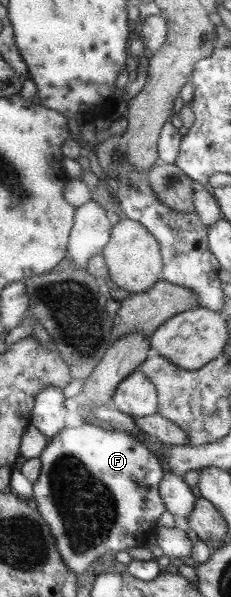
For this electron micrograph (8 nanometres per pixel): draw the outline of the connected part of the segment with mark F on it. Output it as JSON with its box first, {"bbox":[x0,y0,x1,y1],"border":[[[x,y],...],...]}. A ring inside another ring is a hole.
{"bbox":[33,422,166,574],"border":[[[89,422],[75,428],[66,428],[52,439],[41,459],[44,468],[34,487],[33,504],[52,526],[58,548],[61,549],[66,564],[76,574],[90,569],[96,559],[108,555],[110,551],[144,546],[150,533],[157,527],[159,518],[166,511],[160,491],[164,477],[163,465],[142,442],[126,433],[103,429],[98,424]]]}

